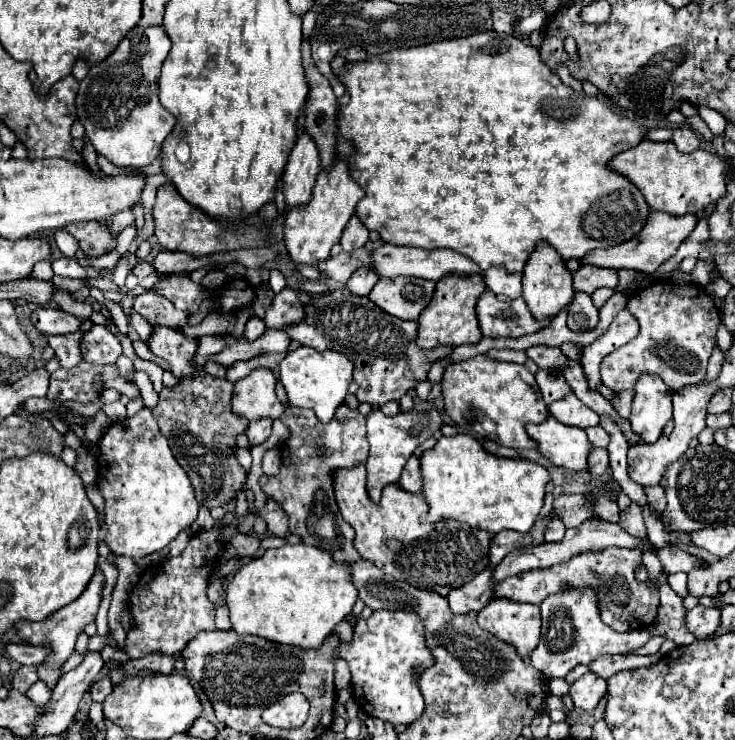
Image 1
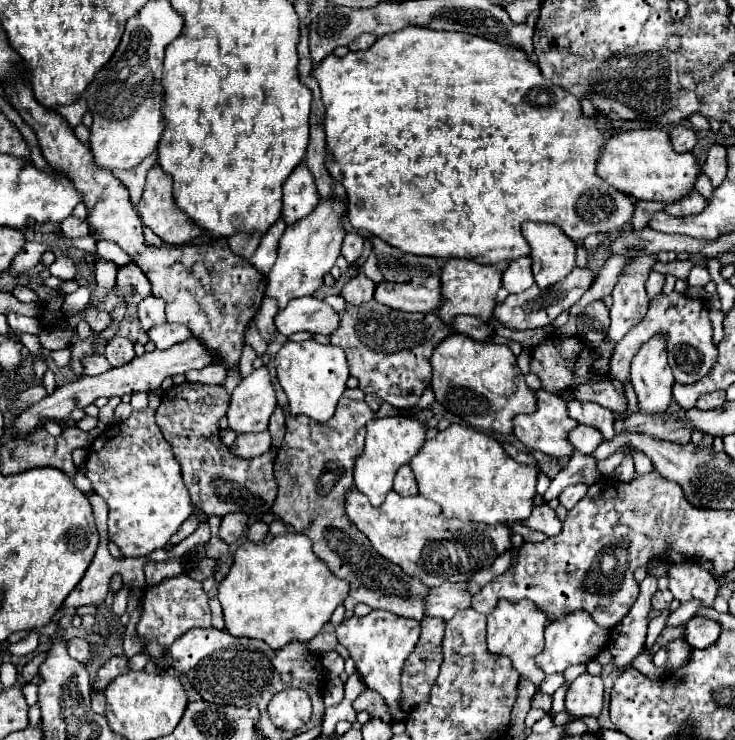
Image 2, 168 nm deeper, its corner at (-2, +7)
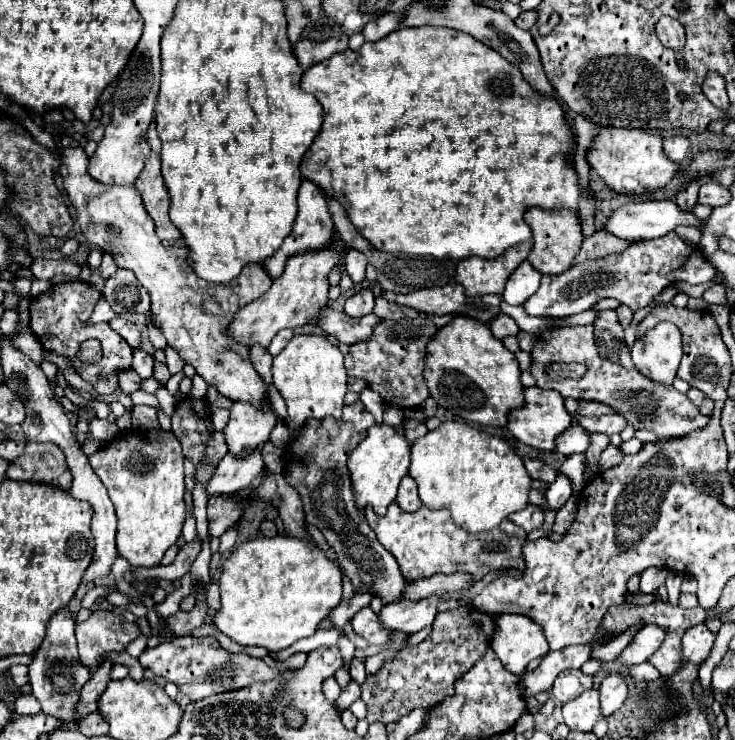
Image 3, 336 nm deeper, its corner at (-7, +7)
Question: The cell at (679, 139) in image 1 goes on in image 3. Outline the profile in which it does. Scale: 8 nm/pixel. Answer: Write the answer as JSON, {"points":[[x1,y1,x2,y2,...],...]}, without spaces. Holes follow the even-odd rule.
{"points":[[676,134,676,136,664,138,664,152,674,162,682,162,684,156,688,154,688,150,690,150,690,138,688,136]]}

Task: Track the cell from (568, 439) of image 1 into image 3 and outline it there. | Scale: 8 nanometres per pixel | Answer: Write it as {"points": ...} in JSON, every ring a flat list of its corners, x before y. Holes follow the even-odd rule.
{"points":[[538,386,524,388,524,396,526,396,524,408,512,410,508,416,508,430,522,444,528,444,528,446,538,448,538,450,554,450,556,436,572,424,572,414,566,410,564,398,558,396,558,392,546,392]]}

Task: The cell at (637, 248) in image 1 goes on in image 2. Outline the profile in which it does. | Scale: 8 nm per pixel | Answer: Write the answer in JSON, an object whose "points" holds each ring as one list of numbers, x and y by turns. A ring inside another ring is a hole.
{"points":[[691,190,681,200,669,204,665,210,667,212,673,212,673,216,691,216,691,214,703,212,705,206,707,206,707,200,697,190]]}

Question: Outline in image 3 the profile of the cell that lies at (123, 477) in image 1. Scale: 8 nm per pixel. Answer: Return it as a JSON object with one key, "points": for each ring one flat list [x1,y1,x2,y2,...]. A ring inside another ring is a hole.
{"points":[[162,428,152,430,128,430,118,434,114,440,106,442,96,454,90,456,90,466,96,476,108,490,108,496,116,508,118,532,116,546,118,554,124,556,132,568,158,566,164,552,180,538,182,524,186,520,186,502,184,502,184,454,172,432]]}

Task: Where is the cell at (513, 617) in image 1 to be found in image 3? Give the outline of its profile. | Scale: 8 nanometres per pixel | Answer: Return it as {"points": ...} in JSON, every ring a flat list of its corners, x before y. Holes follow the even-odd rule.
{"points":[[496,616,490,644,504,668,518,676,530,660,536,660,550,650,542,636,542,628,528,616]]}

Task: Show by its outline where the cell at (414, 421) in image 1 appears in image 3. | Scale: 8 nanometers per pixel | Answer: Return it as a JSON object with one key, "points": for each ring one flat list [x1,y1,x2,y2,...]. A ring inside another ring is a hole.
{"points":[[404,422,400,426,378,424,372,426,368,436,358,444,358,448,348,458,348,470,356,494,358,508,372,504,376,514,386,514,388,504,396,498,400,480,408,474,410,466,410,442,404,434]]}

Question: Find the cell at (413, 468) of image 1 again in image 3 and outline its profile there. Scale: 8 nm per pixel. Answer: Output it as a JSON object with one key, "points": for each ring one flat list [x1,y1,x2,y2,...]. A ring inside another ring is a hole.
{"points":[[410,476,402,478,400,488,398,488,398,496,396,496,396,504,406,512,416,512,418,508,422,508,422,502,416,492,416,484,414,484,414,480,410,480]]}

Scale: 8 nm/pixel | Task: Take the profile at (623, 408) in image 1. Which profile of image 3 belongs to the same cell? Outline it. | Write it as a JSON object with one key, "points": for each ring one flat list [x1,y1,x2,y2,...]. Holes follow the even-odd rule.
{"points":[[580,400,578,412,588,414,588,416,602,416,602,414,612,414,614,410,608,404,598,404,598,402,592,402,592,400]]}

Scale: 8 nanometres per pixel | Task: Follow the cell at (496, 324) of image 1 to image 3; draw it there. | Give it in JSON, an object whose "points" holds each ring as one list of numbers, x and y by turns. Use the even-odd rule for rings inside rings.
{"points":[[668,232,662,238,632,244,620,254,604,256,598,260,586,260,558,276,542,276,538,292,534,292,534,296,530,296,526,304,522,304,522,308,528,316,564,318,592,308,600,298,616,298,632,312,638,312,674,282,684,280,690,284,706,284,712,282,714,276,716,270,712,264,706,262,700,248,694,246,692,250,674,232]]}

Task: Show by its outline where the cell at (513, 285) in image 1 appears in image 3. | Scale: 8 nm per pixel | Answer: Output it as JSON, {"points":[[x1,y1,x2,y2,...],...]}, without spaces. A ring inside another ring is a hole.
{"points":[[524,260,508,278,506,282,506,290,504,290,504,300,508,304,516,304,522,306,522,302,526,302,526,298,530,298,540,284,542,274,532,268,532,264,528,260]]}

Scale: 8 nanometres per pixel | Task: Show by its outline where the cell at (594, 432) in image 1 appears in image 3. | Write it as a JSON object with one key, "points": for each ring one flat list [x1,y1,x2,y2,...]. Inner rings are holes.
{"points":[[570,426,556,438,556,452,564,456,586,452,588,446,590,446,590,434,582,426]]}

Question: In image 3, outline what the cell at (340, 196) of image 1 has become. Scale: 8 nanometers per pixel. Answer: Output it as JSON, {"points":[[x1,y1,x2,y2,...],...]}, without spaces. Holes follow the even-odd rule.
{"points":[[340,236,338,244,334,244,334,248,326,248,326,252,298,252,298,256,290,256,290,260,286,260,282,276,278,276,278,280,272,280,270,290,238,310,230,324,230,334,240,344,260,344,268,348,278,330,292,330,302,324,314,324,318,310,328,304,330,284,326,284,326,274,330,274,330,268,334,268,334,264,338,264,338,248,346,248]]}

